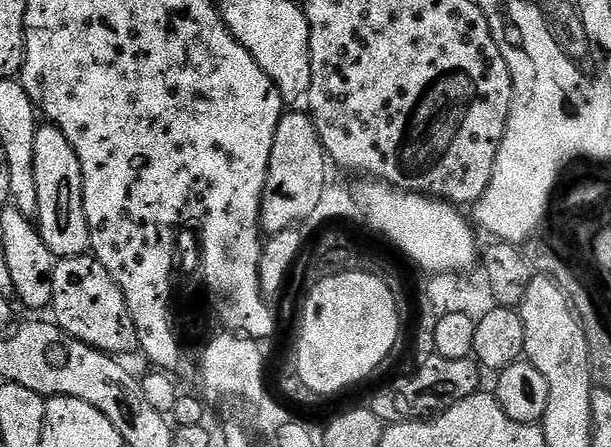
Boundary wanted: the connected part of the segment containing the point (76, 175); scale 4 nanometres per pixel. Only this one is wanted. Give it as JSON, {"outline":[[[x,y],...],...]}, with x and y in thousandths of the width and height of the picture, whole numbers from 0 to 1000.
{"outline":[[[70,275],[62,282],[54,311],[54,400],[61,400],[64,421],[61,510],[80,562],[92,570],[141,568],[146,532],[136,452],[136,391],[129,385],[126,338],[116,333],[113,311],[106,311],[92,280]]]}

